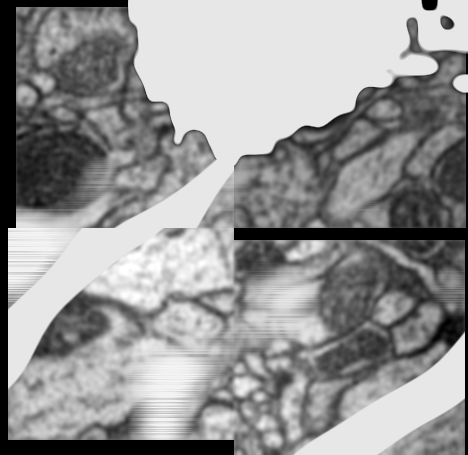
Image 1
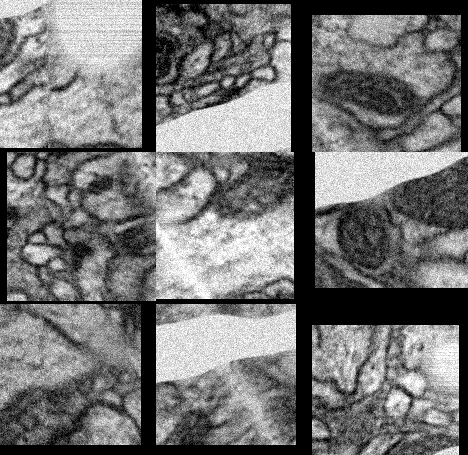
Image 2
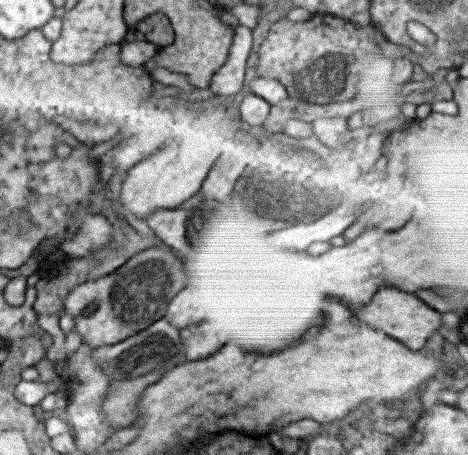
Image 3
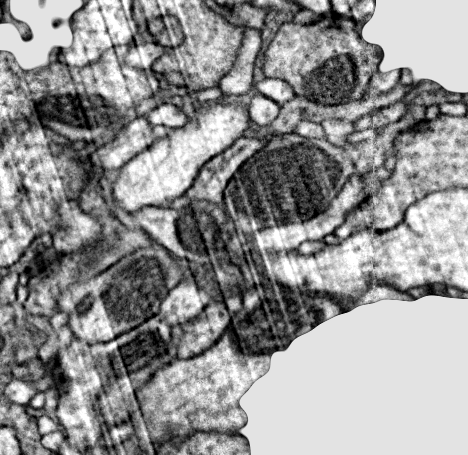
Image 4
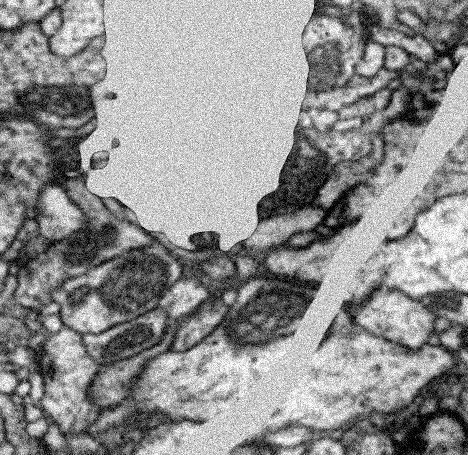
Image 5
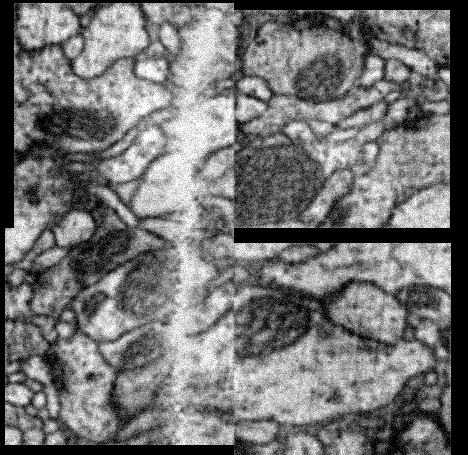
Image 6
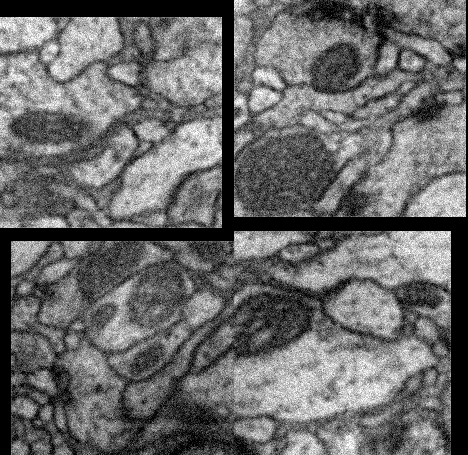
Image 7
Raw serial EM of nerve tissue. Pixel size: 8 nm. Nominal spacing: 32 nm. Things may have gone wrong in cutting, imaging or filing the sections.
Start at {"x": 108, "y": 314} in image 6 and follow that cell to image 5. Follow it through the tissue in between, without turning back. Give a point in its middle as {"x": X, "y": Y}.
{"x": 126, "y": 289}

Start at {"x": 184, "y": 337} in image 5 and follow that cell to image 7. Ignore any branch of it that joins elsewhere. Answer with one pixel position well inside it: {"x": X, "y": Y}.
{"x": 228, "y": 335}

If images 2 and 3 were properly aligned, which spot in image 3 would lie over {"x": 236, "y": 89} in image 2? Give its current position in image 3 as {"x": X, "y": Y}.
{"x": 417, "y": 118}

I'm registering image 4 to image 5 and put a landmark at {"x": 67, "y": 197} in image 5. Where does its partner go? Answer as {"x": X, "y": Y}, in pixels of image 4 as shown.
{"x": 80, "y": 208}

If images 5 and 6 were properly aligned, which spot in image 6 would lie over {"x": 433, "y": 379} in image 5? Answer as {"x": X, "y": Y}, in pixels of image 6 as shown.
{"x": 411, "y": 379}

